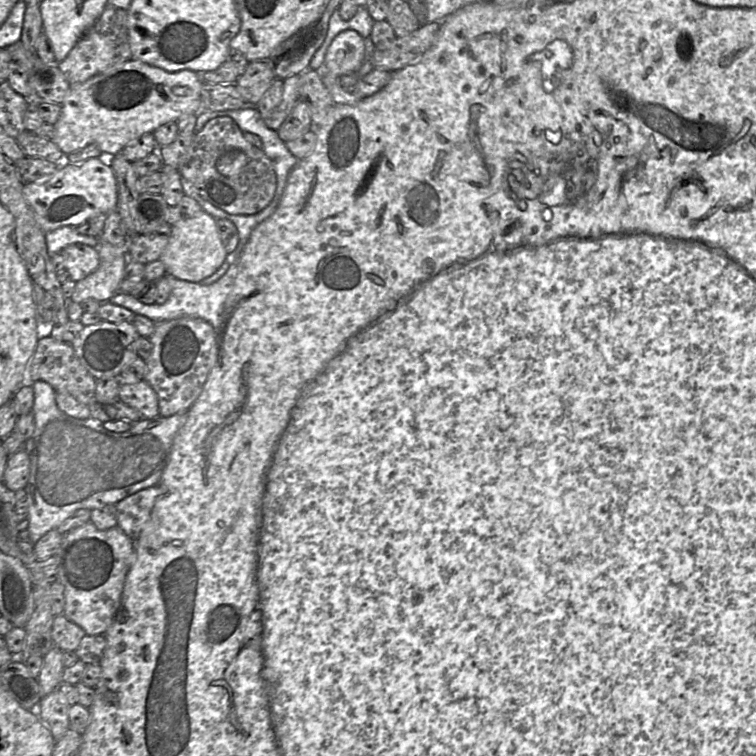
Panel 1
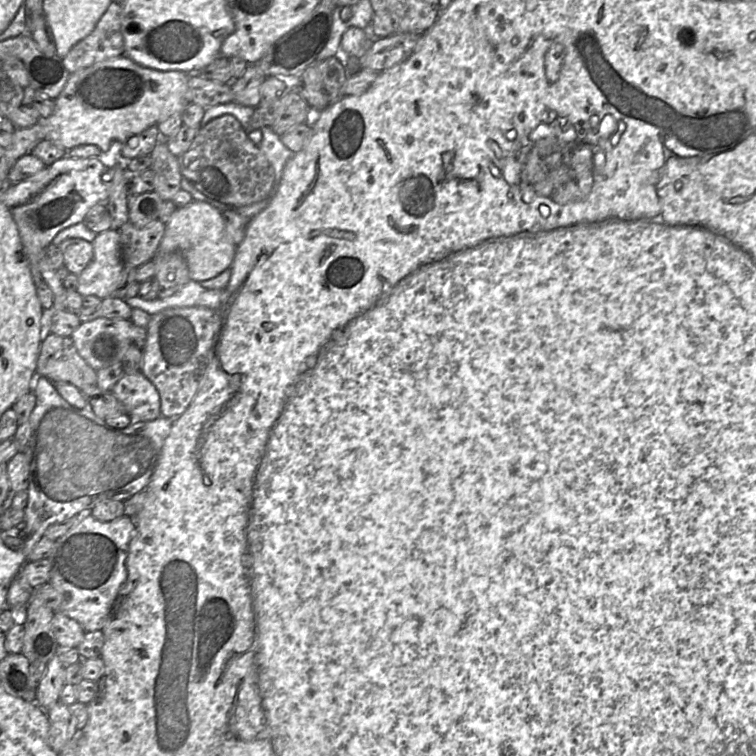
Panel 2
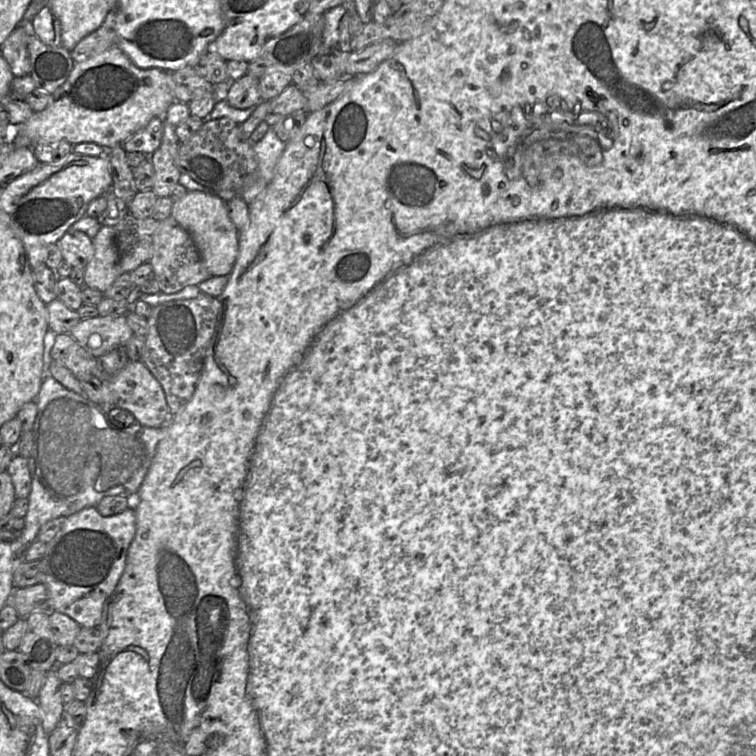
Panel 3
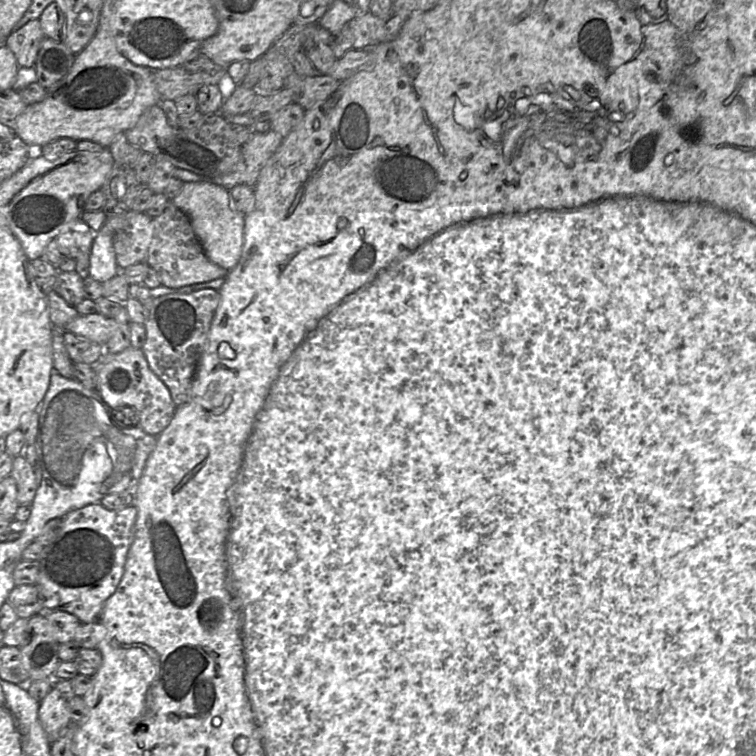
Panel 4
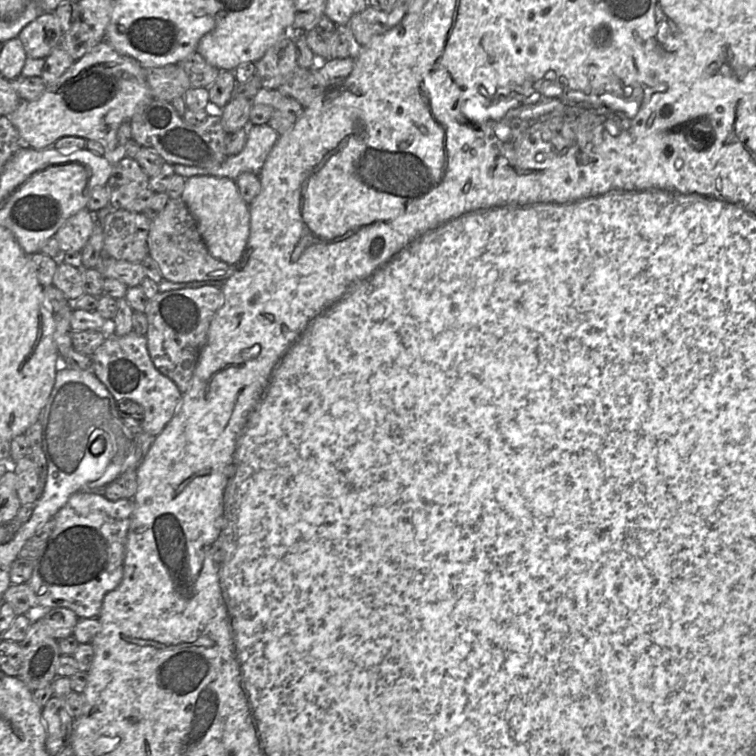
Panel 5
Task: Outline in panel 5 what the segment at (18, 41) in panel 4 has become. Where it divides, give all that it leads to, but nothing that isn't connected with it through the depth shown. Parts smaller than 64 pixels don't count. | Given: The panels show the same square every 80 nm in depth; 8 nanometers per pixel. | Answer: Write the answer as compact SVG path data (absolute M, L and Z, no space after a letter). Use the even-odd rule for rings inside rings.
M42 12L19 33L29 58L46 58L54 47L61 44L63 31L53 12Z

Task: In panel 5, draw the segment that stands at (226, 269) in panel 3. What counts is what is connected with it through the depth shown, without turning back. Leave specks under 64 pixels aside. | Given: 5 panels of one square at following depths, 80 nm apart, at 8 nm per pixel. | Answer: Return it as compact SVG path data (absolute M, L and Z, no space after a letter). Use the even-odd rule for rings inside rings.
M209 175L186 178L181 198L194 216L209 253L228 265L237 265L249 238L250 207L239 194L235 180Z

